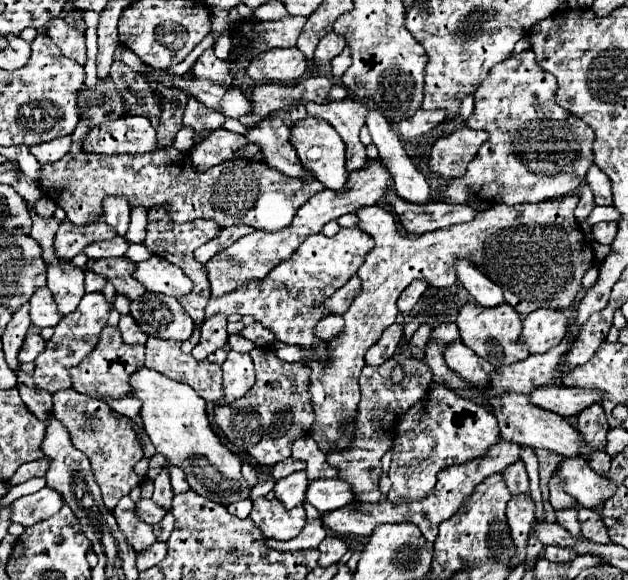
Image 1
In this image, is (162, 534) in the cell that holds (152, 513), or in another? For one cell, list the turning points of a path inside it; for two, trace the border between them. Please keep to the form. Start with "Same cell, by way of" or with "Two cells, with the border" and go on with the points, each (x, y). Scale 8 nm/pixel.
Two cells, with the border (153, 525), (157, 524), (157, 522), (160, 522), (163, 519), (163, 516), (165, 516), (166, 511)

